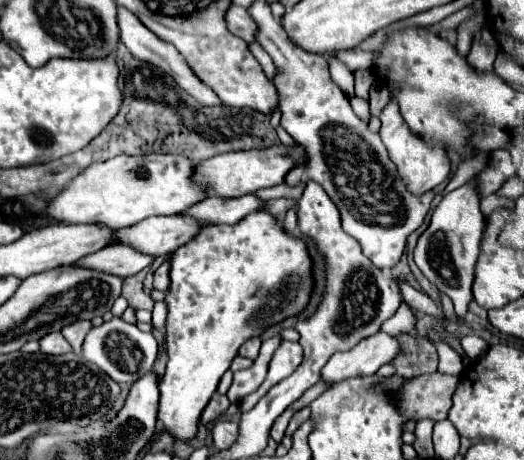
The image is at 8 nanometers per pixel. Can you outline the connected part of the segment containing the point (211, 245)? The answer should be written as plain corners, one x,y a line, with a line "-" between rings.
254,211
250,215
246,215
240,223
236,225
214,225
214,227
206,227
202,229
194,239
190,239
186,245
178,247
174,253
170,253
170,287
166,289
166,307
168,307
168,317
166,317
166,351
168,351
168,365
166,365
166,373
162,377
160,383
160,407
158,407
158,419
164,423
164,427
178,439
190,439
196,435
196,425
200,419
202,409
208,405
210,397
214,395
222,375
230,369
232,359
238,355
238,349
242,347
242,343
246,343
252,337
260,337
268,327
282,323
288,317
294,317
298,313
302,313
312,297
314,291
314,261
308,253
308,243
304,241
304,237
300,235
290,235
288,231
282,229
282,223
270,215
268,211

